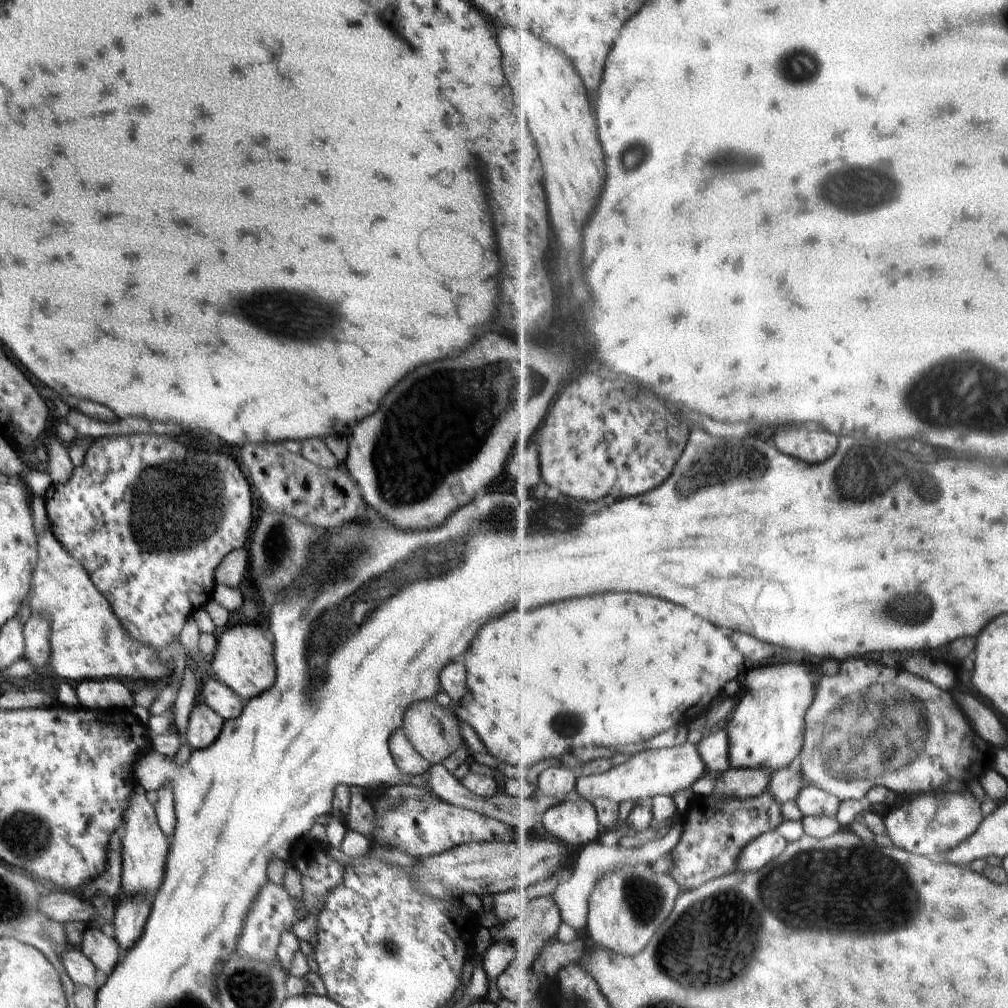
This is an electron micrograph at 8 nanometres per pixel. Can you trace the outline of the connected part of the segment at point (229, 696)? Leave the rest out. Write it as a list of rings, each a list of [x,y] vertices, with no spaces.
[[[208,680],[200,689],[201,699],[224,720],[234,720],[242,714],[244,702],[222,681]]]

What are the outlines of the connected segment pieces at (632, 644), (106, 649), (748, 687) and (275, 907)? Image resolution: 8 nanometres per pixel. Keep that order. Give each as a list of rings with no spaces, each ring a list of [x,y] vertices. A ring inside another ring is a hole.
[[[610,592],[602,596],[590,596],[590,598],[576,598],[576,600],[566,600],[558,604],[548,604],[536,610],[512,610],[502,616],[492,618],[486,622],[470,642],[470,648],[464,654],[466,658],[466,694],[455,703],[453,713],[459,718],[460,723],[466,722],[472,726],[478,738],[482,741],[487,752],[494,756],[498,766],[505,772],[533,773],[541,766],[558,762],[566,752],[572,752],[576,748],[592,748],[592,746],[604,746],[604,748],[618,748],[626,744],[642,744],[651,738],[655,738],[662,732],[670,730],[688,716],[688,710],[696,709],[699,706],[704,709],[700,702],[707,696],[705,706],[710,704],[710,700],[716,700],[722,696],[726,684],[730,680],[736,680],[742,676],[746,662],[738,646],[732,642],[728,634],[724,634],[722,628],[716,630],[712,622],[706,618],[698,616],[690,608],[684,608],[680,604],[654,598],[654,596],[642,596],[642,594],[630,594],[630,592]],[[500,692],[504,700],[510,702],[512,706],[512,716],[488,716],[488,696]]]
[[[49,526],[42,534],[37,535],[37,563],[32,573],[31,587],[26,598],[30,606],[31,614],[44,614],[52,622],[50,631],[50,658],[49,662],[58,676],[70,682],[72,685],[83,680],[94,680],[95,678],[107,678],[129,682],[146,680],[150,685],[156,685],[156,681],[170,678],[173,675],[172,668],[167,666],[164,659],[154,648],[134,640],[120,624],[120,620],[114,616],[110,604],[88,576],[88,572],[82,568],[78,560],[74,560],[70,553],[56,540]]]
[[[776,664],[776,666],[762,666],[762,668],[756,668],[756,670],[752,670],[750,674],[748,674],[748,678],[746,678],[746,682],[743,680],[742,690],[744,691],[744,696],[739,700],[739,704],[734,710],[733,714],[730,717],[730,742],[732,742],[732,750],[730,750],[730,760],[732,760],[732,764],[734,768],[755,768],[758,770],[764,770],[764,768],[768,768],[770,772],[772,772],[772,776],[778,774],[778,772],[782,772],[782,770],[786,770],[795,760],[801,756],[802,750],[804,749],[804,742],[806,737],[806,726],[808,726],[808,716],[810,715],[811,709],[813,708],[814,702],[816,702],[816,698],[818,695],[817,684],[820,678],[816,680],[816,676],[814,676],[814,672],[812,672],[812,668],[808,666],[808,664],[804,664],[804,668],[802,668],[802,664]]]
[[[268,881],[262,888],[260,894],[256,896],[248,918],[246,919],[242,936],[236,944],[236,952],[244,960],[254,960],[264,962],[264,964],[278,963],[277,948],[280,944],[282,932],[292,931],[292,926],[299,921],[298,910],[294,900],[290,900],[284,885],[276,886]]]

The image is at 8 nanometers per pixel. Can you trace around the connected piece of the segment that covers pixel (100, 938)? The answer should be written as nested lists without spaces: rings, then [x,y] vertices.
[[[87,926],[84,932],[80,950],[94,964],[102,982],[112,974],[114,966],[122,958],[122,950],[114,938],[106,936],[98,928]]]

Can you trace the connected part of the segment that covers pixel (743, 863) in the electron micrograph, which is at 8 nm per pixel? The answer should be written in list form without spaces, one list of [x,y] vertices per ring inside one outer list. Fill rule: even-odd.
[[[767,832],[746,846],[745,852],[740,856],[739,870],[744,872],[762,870],[778,856],[782,856],[790,843],[782,832]]]

